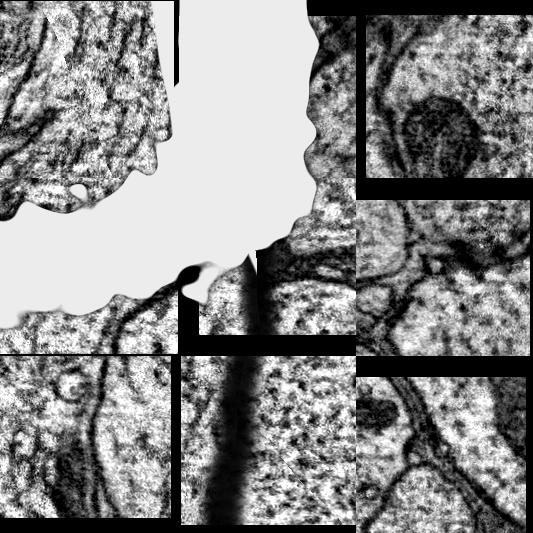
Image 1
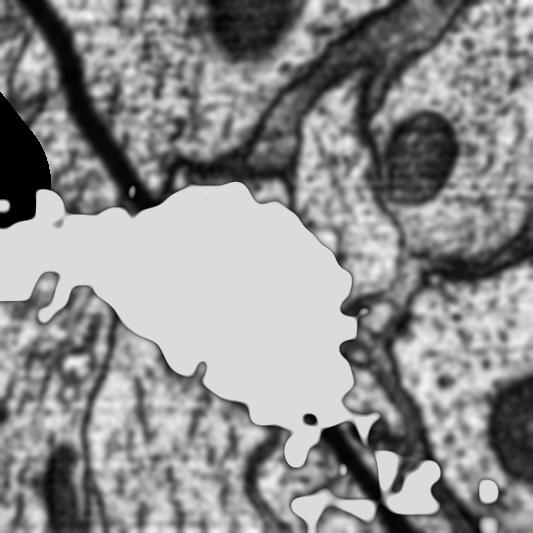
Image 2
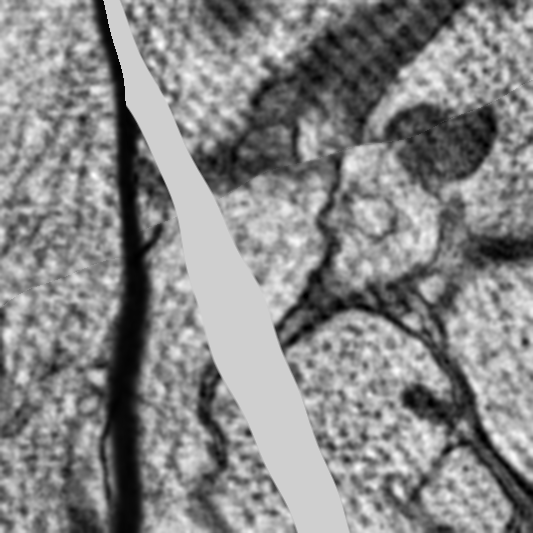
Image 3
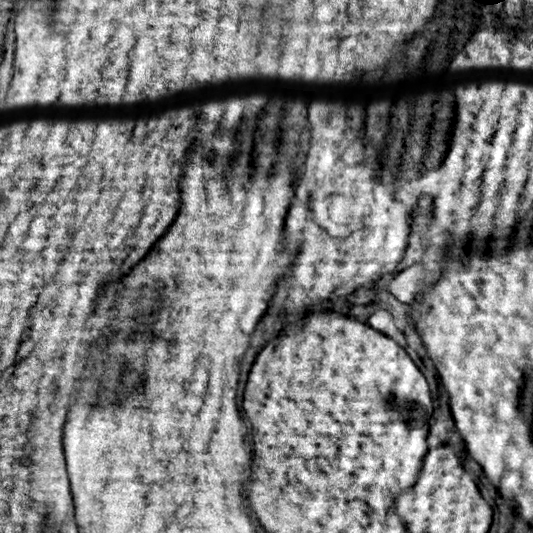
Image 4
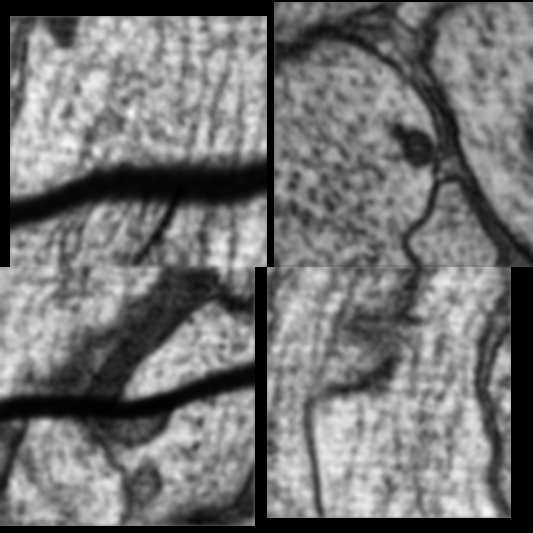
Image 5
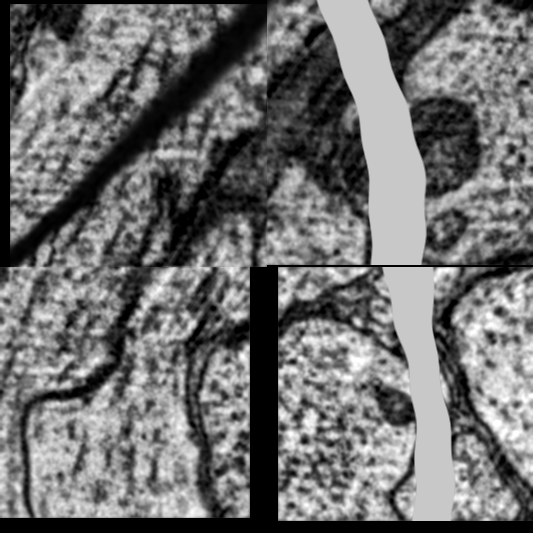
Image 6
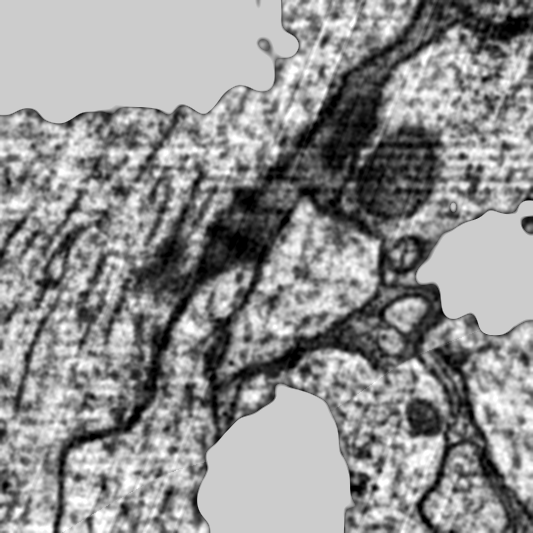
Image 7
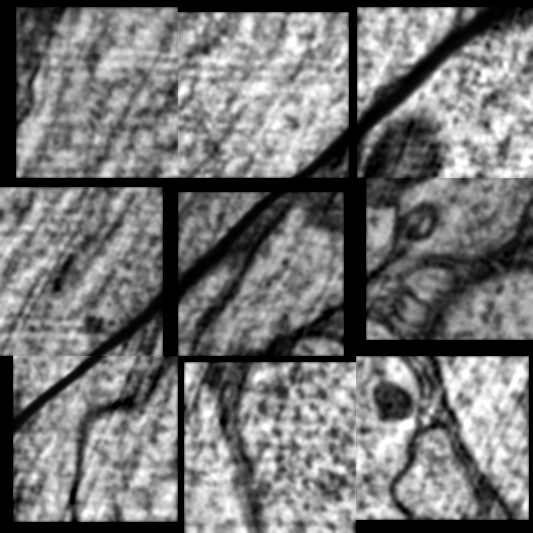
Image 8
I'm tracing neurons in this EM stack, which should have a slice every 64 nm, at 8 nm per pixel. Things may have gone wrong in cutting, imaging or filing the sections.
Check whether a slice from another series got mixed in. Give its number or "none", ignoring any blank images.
none

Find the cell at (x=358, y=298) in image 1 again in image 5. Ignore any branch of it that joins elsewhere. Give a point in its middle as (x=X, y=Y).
(x=415, y=11)

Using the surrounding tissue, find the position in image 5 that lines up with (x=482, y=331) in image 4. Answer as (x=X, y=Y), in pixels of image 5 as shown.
(x=488, y=64)

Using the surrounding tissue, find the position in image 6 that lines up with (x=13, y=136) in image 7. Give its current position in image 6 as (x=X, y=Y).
(x=39, y=150)

